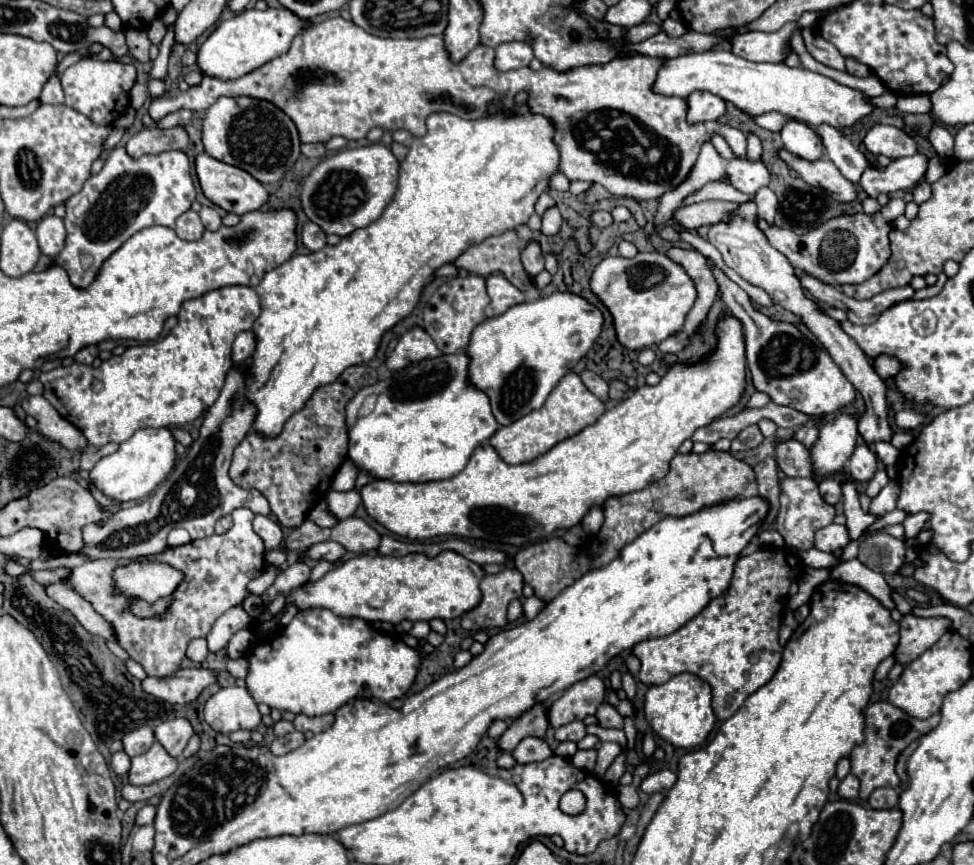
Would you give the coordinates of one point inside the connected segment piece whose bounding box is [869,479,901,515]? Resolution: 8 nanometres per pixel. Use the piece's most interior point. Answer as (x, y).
(886, 501)

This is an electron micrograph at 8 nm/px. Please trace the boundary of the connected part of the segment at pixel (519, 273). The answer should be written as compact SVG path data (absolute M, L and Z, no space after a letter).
M505 231L501 235L487 237L479 245L471 245L455 259L455 267L467 269L469 273L489 277L491 273L503 273L517 289L527 291L535 287L535 281L527 277L519 259L519 237L517 231Z

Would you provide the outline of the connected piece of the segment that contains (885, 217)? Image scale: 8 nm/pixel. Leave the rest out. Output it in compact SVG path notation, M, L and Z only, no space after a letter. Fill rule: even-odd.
M891 199L873 217L869 217L865 213L841 215L841 217L835 217L835 219L819 225L819 229L813 229L807 235L797 235L785 227L771 225L763 217L757 217L757 227L767 237L767 241L789 259L789 263L795 269L805 271L829 285L845 285L845 283L863 283L865 279L875 275L885 265L887 257L891 255L889 241L887 241L887 235L891 231L889 223L903 213L905 213L905 201ZM853 237L857 243L855 251L853 251Z

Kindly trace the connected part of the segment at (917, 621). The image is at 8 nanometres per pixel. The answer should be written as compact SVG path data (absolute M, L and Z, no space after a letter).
M903 615L899 621L899 645L893 653L895 661L905 665L917 659L923 651L927 651L935 641L939 641L943 633L951 629L951 621L947 617L915 617Z

